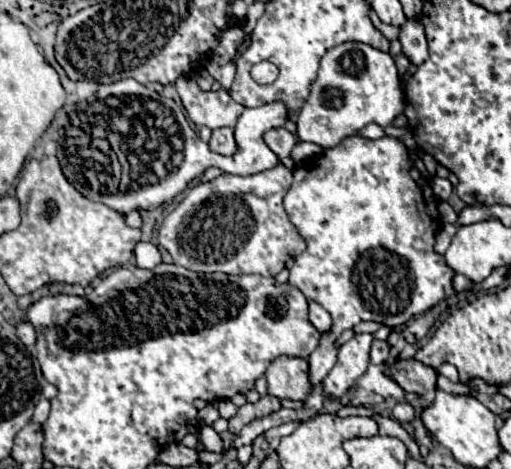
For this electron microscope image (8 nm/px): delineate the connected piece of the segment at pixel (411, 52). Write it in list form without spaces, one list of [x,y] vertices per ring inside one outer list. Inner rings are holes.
[[[407,20],[401,26],[401,34],[399,34],[401,46],[403,46],[403,54],[413,62],[413,64],[421,64],[427,60],[427,38],[425,38],[425,30],[423,24],[419,20]]]

